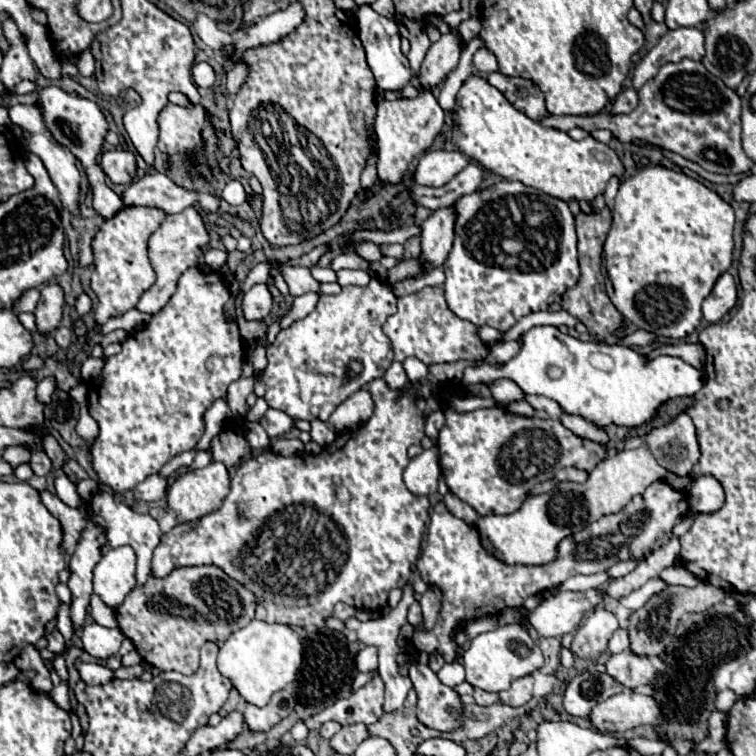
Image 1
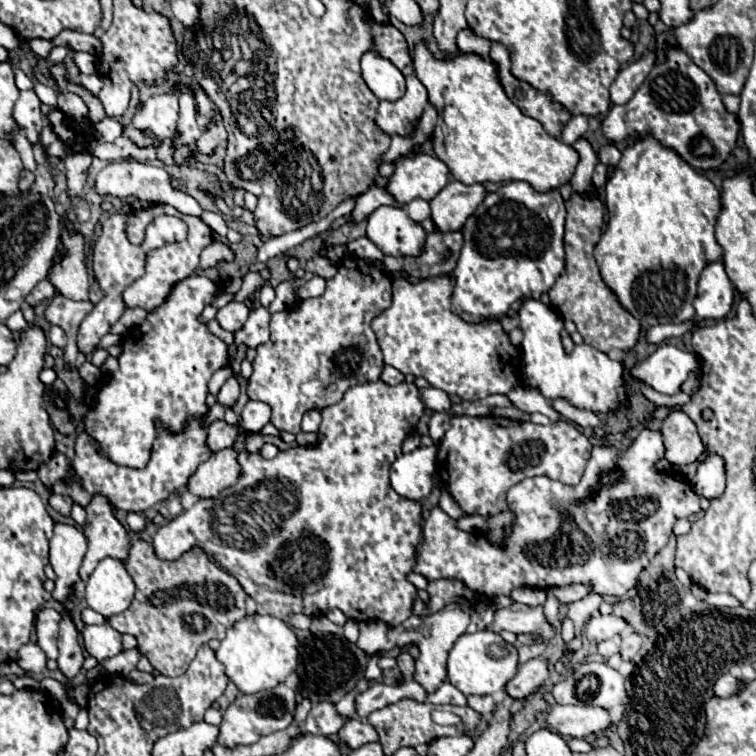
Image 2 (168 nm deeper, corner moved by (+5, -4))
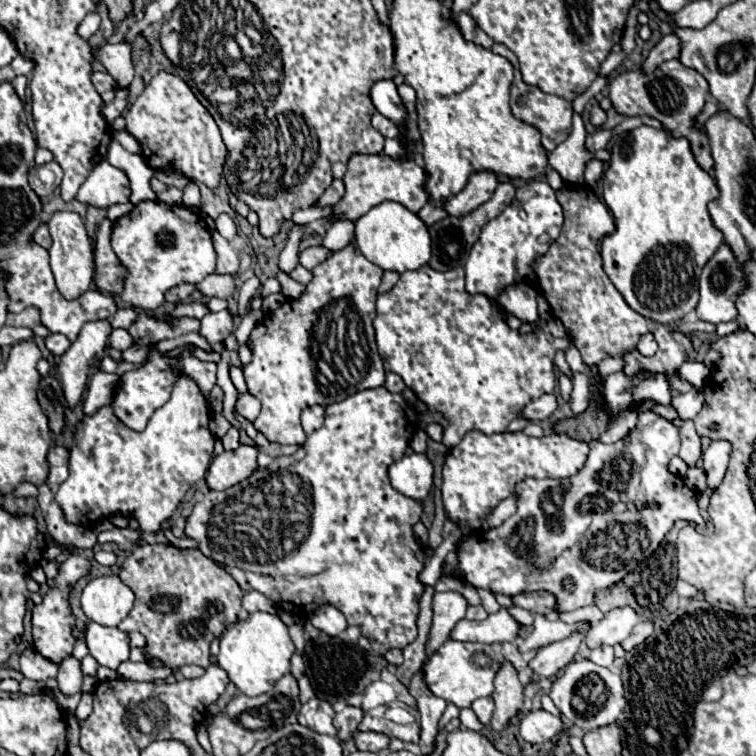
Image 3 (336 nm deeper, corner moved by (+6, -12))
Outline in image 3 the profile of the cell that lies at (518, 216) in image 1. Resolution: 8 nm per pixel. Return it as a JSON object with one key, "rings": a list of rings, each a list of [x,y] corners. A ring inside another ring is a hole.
{"rings":[[[533,180],[517,188],[513,202],[485,228],[477,244],[473,244],[469,254],[469,272],[465,264],[465,290],[469,294],[483,294],[489,300],[495,300],[501,294],[501,288],[509,284],[519,284],[525,280],[535,280],[533,260],[543,256],[549,250],[549,244],[559,236],[563,224],[563,210],[555,198],[555,190],[545,180]]]}

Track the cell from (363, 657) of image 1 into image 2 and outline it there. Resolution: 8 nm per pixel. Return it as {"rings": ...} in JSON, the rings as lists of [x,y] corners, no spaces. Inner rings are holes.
{"rings":[[[446,604],[440,612],[434,612],[430,616],[410,616],[406,622],[402,622],[396,628],[388,628],[380,620],[368,620],[360,622],[360,638],[358,646],[366,654],[389,651],[395,647],[402,648],[406,644],[414,644],[420,650],[420,658],[416,660],[416,672],[414,680],[428,692],[434,694],[440,684],[446,680],[446,652],[452,648],[454,640],[458,640],[460,634],[466,632],[470,624],[470,610],[462,604]]]}

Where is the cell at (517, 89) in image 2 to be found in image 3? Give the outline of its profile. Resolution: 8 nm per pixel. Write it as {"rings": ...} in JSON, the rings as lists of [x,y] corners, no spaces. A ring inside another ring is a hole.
{"rings":[[[493,44],[491,50],[495,54],[499,54],[499,56],[505,56],[515,68],[515,78],[513,78],[513,84],[511,84],[511,110],[513,110],[515,118],[535,126],[541,132],[543,148],[547,152],[553,152],[553,148],[557,148],[557,144],[561,144],[565,140],[565,136],[569,136],[569,132],[571,132],[571,118],[573,118],[571,102],[567,102],[567,100],[563,100],[559,96],[553,96],[553,94],[545,94],[539,88],[533,88],[533,86],[525,84],[523,78],[521,78],[521,72],[519,72],[517,56],[509,48],[505,48],[503,44]]]}

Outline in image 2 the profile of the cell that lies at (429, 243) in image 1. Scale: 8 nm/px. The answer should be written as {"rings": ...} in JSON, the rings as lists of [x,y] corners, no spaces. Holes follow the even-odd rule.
{"rings":[[[450,180],[430,202],[436,228],[442,228],[442,232],[448,232],[450,228],[462,228],[466,218],[474,214],[484,198],[486,188],[482,184],[466,186],[458,180]]]}

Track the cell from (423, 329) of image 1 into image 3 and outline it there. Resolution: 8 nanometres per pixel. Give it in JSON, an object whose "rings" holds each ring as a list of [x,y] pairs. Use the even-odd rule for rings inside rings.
{"rings":[[[425,266],[417,272],[403,272],[399,282],[377,298],[373,328],[385,368],[399,374],[431,412],[441,412],[449,420],[443,434],[443,444],[447,448],[453,448],[469,430],[481,430],[485,434],[505,432],[509,422],[519,416],[517,412],[527,402],[551,394],[557,384],[553,374],[555,350],[569,346],[569,340],[555,338],[547,330],[535,330],[525,336],[511,330],[505,324],[503,308],[499,308],[497,302],[487,300],[487,296],[481,294],[471,296],[465,292],[463,268],[435,272]]]}

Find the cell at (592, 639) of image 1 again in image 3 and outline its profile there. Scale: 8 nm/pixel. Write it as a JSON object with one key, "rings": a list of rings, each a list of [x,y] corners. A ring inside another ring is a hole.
{"rings":[[[617,608],[605,614],[605,618],[587,632],[589,648],[603,646],[603,644],[613,646],[623,642],[629,636],[629,630],[637,624],[637,620],[639,616],[631,608]]]}

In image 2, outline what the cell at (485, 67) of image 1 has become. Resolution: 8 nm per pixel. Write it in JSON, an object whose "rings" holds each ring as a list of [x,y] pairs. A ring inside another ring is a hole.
{"rings":[[[464,28],[464,30],[458,34],[456,42],[458,42],[458,50],[460,50],[460,52],[474,52],[474,54],[480,54],[480,56],[488,56],[490,46],[492,46],[492,42],[490,42],[488,38],[482,38],[482,36],[474,34],[474,32],[468,30],[468,28]]]}

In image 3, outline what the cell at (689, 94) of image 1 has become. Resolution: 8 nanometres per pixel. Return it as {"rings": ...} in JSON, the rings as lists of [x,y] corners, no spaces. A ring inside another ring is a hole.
{"rings":[[[679,60],[663,62],[653,74],[641,74],[639,70],[625,72],[611,80],[611,102],[615,110],[623,116],[651,116],[663,124],[663,128],[677,138],[687,138],[697,164],[705,172],[713,172],[714,160],[711,155],[709,136],[703,128],[697,128],[697,114],[705,106],[705,96],[709,94],[707,80],[693,68],[683,66]]]}

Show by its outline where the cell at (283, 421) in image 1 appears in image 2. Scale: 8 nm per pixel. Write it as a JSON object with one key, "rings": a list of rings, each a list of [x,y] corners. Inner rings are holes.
{"rings":[[[248,400],[240,416],[240,428],[246,432],[260,432],[264,424],[270,422],[270,406],[266,402]]]}

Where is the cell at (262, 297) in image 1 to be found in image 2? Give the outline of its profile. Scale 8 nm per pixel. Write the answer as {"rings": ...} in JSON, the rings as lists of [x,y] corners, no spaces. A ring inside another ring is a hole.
{"rings":[[[228,302],[224,308],[216,312],[216,322],[228,332],[240,330],[246,318],[248,318],[248,308],[244,302]]]}

